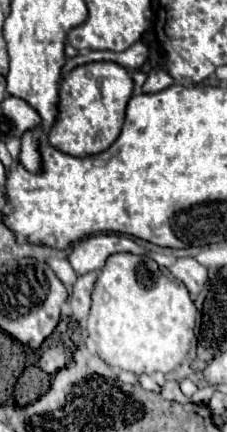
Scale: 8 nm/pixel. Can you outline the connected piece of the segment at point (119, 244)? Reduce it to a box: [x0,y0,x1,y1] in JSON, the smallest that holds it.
[67,233,143,275]

